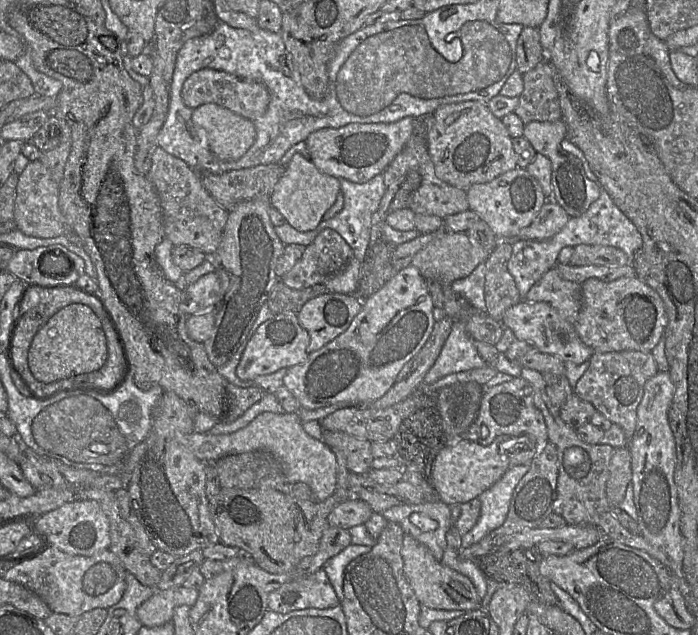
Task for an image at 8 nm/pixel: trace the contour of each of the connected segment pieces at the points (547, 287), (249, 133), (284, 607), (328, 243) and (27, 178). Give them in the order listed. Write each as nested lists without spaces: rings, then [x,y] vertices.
[[[556,267],[549,269],[526,294],[529,302],[546,302],[570,324],[577,320],[582,303],[581,284],[563,279]]]
[[[216,104],[195,108],[191,118],[204,134],[209,149],[221,161],[241,158],[256,140],[252,121]]]
[[[323,568],[282,584],[268,595],[268,609],[286,614],[307,608],[326,609],[340,605]]]
[[[327,228],[306,246],[301,258],[280,281],[293,289],[322,284],[328,275],[340,270],[352,257],[353,250],[340,234]]]
[[[40,160],[29,162],[19,175],[14,216],[16,229],[36,238],[53,238],[66,234],[68,227],[59,208],[59,186]]]

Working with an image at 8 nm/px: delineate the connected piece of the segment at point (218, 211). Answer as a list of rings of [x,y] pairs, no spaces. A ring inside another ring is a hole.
[[[158,146],[152,156],[151,169],[146,176],[160,198],[165,237],[174,246],[191,246],[207,256],[214,254],[222,240],[229,211],[218,204],[204,188],[197,171]]]

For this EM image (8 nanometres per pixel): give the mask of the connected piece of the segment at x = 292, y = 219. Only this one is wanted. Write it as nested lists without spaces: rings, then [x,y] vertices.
[[[295,154],[285,168],[283,176],[269,196],[270,204],[297,231],[314,230],[323,220],[325,212],[335,203],[341,192],[341,182],[338,178],[321,172],[310,159],[305,159],[301,154]]]

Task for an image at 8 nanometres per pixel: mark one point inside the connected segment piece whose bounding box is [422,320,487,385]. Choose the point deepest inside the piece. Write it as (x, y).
(458, 354)

